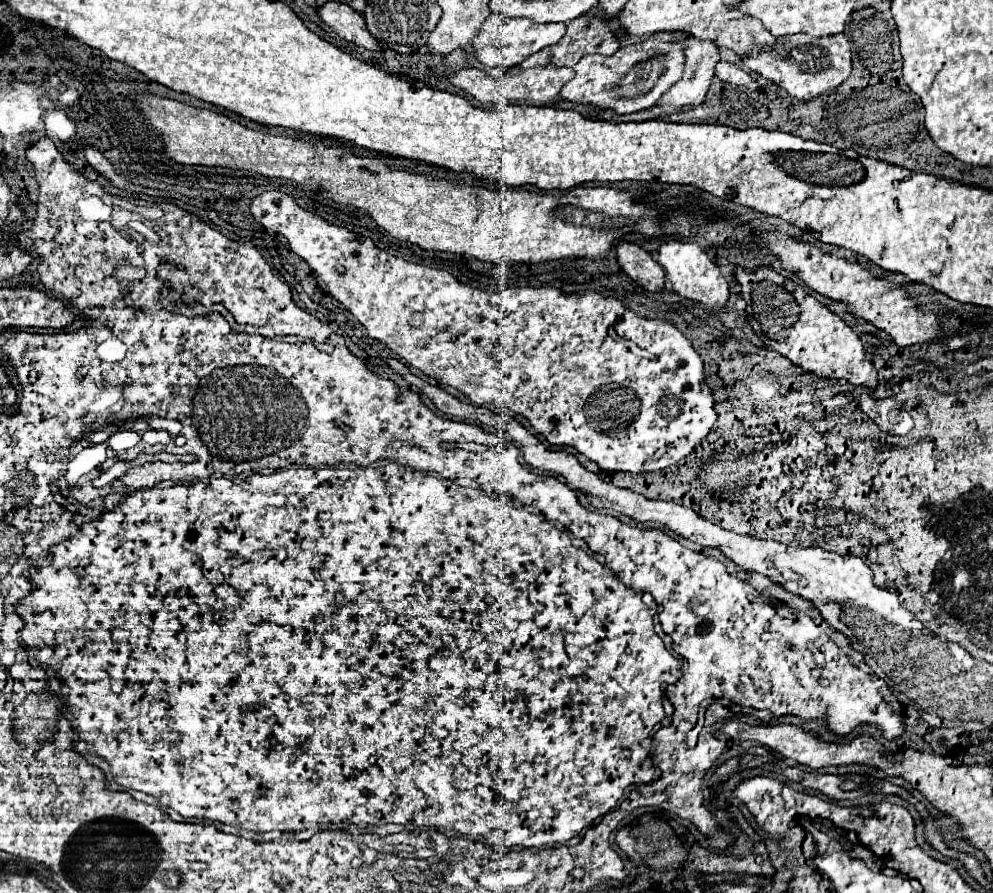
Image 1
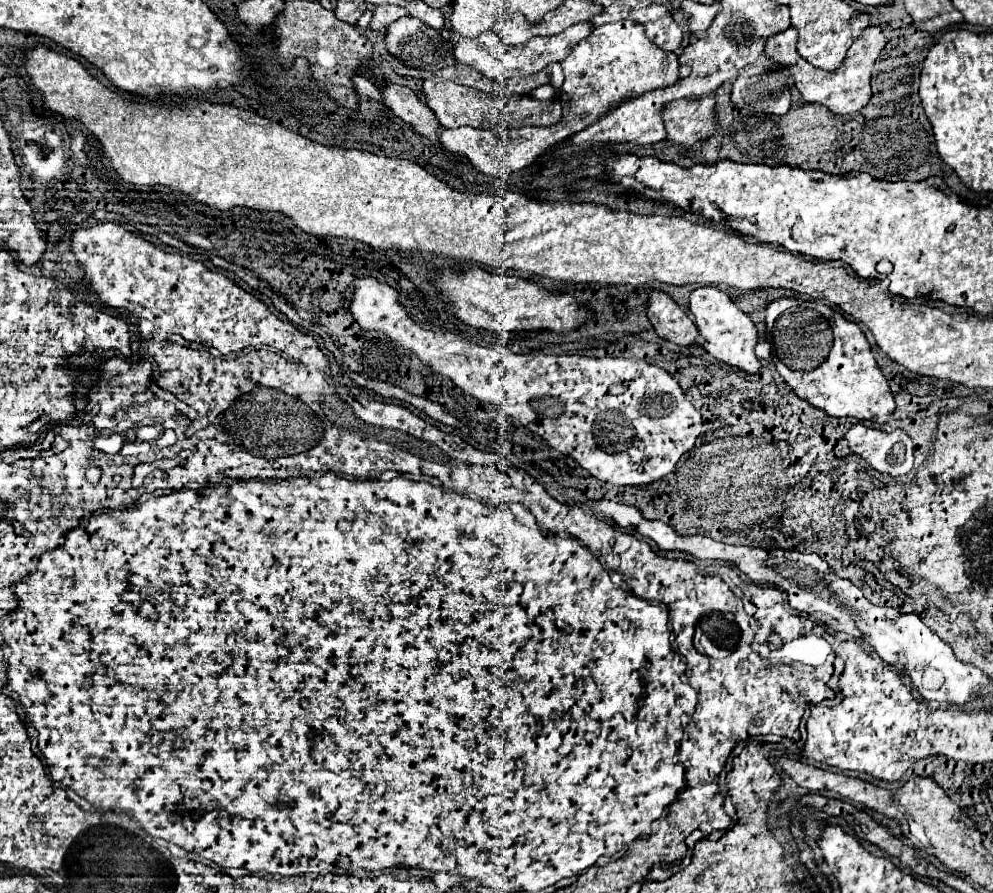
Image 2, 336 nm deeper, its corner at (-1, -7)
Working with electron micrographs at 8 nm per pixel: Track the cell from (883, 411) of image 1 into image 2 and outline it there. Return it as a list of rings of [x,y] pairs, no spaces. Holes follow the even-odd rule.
[[[858,423],[844,435],[844,439],[850,451],[860,455],[878,473],[902,477],[912,471],[914,449],[910,437],[902,429],[886,433]]]

